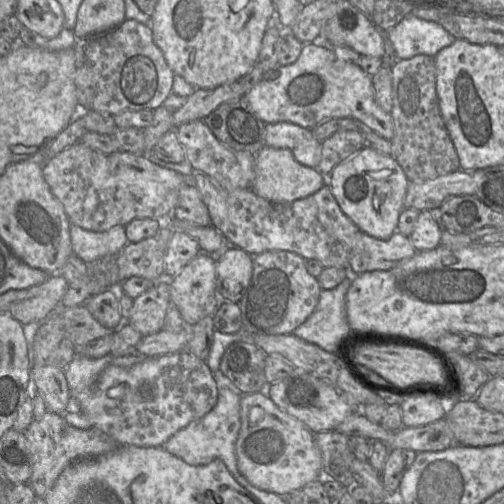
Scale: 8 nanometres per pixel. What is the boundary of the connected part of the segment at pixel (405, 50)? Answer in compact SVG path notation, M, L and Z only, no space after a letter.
M412 13L405 16L396 26L384 33L394 60L410 59L419 54L435 57L441 49L450 46L456 40L438 22L420 19Z

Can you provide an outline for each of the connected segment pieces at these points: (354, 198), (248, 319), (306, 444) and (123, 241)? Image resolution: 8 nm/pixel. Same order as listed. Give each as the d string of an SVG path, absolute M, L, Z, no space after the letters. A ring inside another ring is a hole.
M363 147L352 157L335 166L329 176L334 198L343 213L360 231L381 240L388 240L397 231L409 180L392 155L383 155ZM375 193L380 198L378 211L373 206Z
M271 250L253 256L250 285L239 302L242 327L249 334L291 334L312 314L322 288L306 268L306 259L285 250Z
M256 392L242 394L240 398L241 428L236 442L237 466L240 473L255 487L284 495L293 490L302 489L315 480L320 481L322 473L322 456L315 442L315 434L303 422L281 410L267 395ZM252 407L258 407L263 416L251 424L249 413Z
M70 222L70 238L74 255L85 263L115 255L128 243L124 226L107 231L85 230Z

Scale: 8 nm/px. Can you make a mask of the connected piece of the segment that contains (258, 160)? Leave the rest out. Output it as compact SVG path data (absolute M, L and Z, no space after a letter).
M264 146L255 155L254 172L251 189L259 197L275 203L287 203L308 197L324 186L324 176L320 171L300 164L289 149Z

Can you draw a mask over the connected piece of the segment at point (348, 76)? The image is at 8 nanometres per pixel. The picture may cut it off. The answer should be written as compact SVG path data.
M312 42L303 45L302 51L294 63L286 66L278 65L265 73L263 79L244 98L265 124L285 121L313 129L328 119L352 118L363 128L374 131L389 141L394 136L394 122L391 113L384 111L378 104L371 76L358 65L338 59L333 51Z

